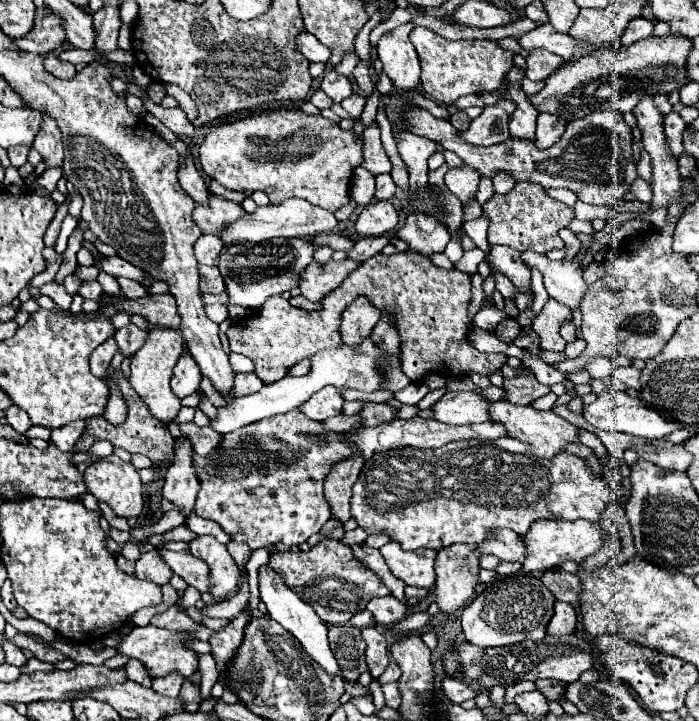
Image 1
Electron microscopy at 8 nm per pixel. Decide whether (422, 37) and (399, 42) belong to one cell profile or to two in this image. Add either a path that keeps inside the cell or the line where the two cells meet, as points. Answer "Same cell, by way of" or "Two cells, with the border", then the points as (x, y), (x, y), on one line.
Two cells, with the border (416, 26), (411, 32), (410, 39), (420, 60), (421, 81), (419, 86)

